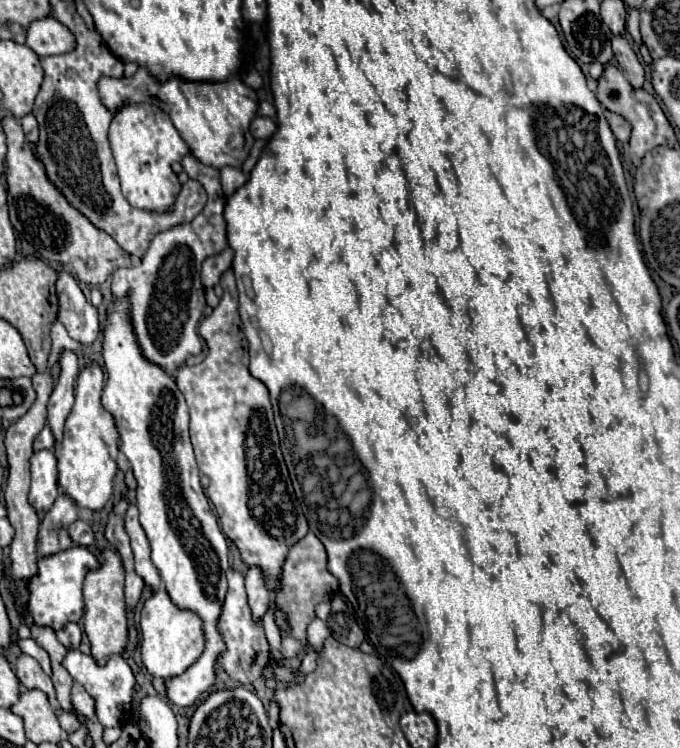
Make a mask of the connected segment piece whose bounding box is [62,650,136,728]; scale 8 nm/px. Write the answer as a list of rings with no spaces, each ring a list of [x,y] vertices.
[[[70,650],[62,664],[68,670],[68,674],[76,682],[80,682],[90,696],[94,696],[98,722],[106,728],[120,726],[124,722],[124,716],[130,714],[130,710],[132,710],[132,694],[134,694],[134,684],[136,684],[134,674],[132,674],[130,666],[126,664],[126,660],[122,656],[110,656],[106,666],[98,666],[92,656],[82,654],[80,650]]]

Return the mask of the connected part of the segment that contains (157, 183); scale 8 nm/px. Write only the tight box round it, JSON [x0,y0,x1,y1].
[110,104,190,212]

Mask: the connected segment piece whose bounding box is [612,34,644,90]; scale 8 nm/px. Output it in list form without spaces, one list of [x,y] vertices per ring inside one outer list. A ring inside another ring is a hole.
[[[624,34],[612,38],[612,50],[614,50],[614,58],[616,58],[620,70],[624,72],[626,80],[628,80],[636,90],[642,88],[642,86],[644,86],[644,68],[642,68],[642,64],[638,62],[638,58],[636,58],[636,54],[634,54],[634,50],[632,50],[632,46],[630,46],[630,42],[626,40]]]

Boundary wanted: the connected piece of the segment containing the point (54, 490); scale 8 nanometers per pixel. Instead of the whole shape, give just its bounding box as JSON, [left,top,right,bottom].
[28,450,58,510]

